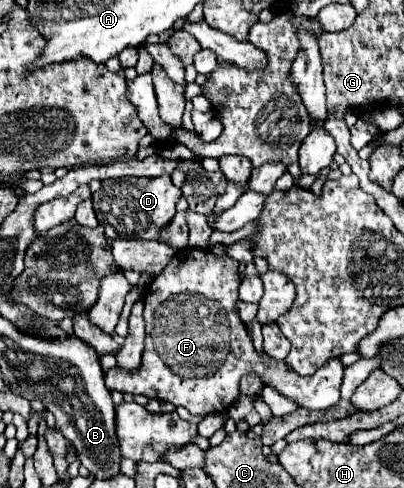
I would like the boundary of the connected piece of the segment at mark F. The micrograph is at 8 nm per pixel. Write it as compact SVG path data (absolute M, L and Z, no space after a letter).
M180 249L176 251L174 259L168 267L154 277L144 293L144 319L146 319L146 347L142 353L142 363L136 369L122 369L112 367L106 371L106 387L110 391L132 393L132 395L146 395L162 401L170 401L174 405L186 407L192 415L208 415L208 413L222 413L226 411L240 395L240 379L246 373L254 373L262 379L264 385L270 385L286 399L294 401L298 407L304 409L328 409L340 401L340 385L344 365L340 359L326 361L314 375L302 377L286 367L286 361L276 361L274 357L266 355L264 351L258 353L248 337L246 325L238 317L236 301L238 301L238 261L232 259L218 259L210 255L208 249Z

